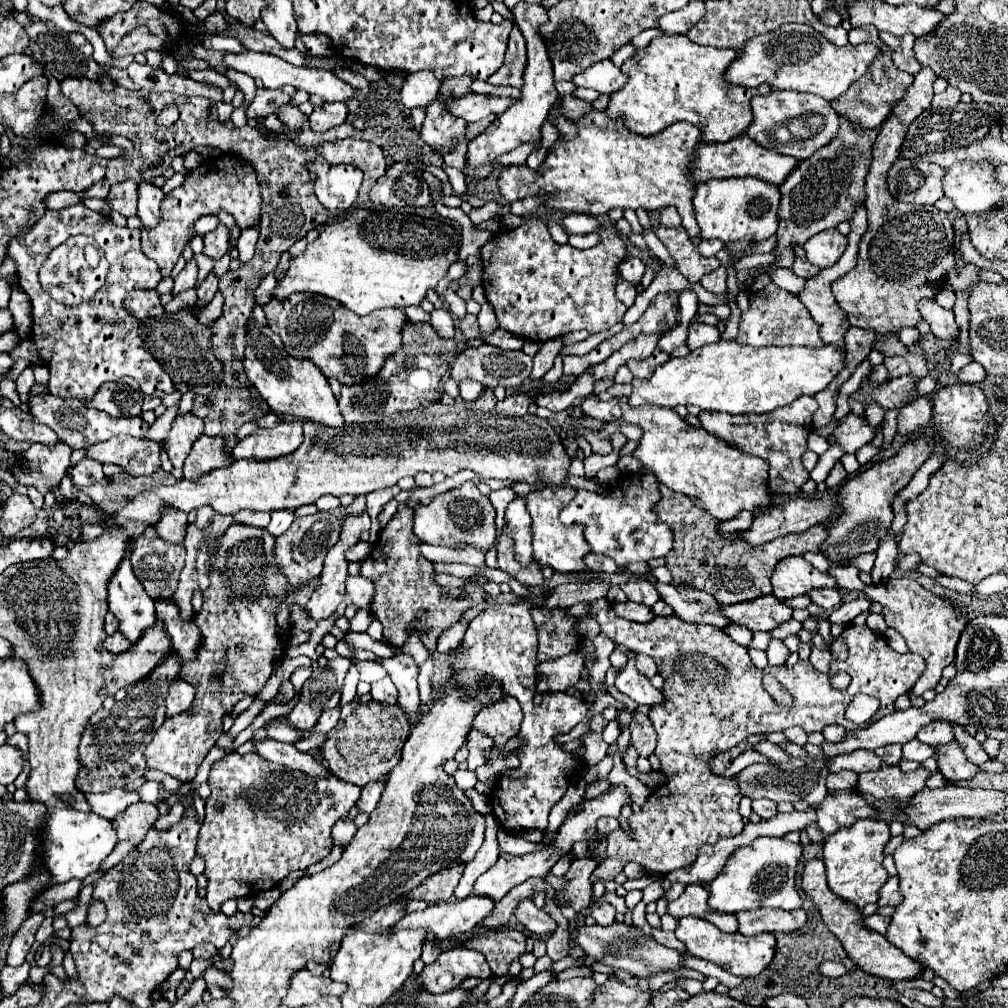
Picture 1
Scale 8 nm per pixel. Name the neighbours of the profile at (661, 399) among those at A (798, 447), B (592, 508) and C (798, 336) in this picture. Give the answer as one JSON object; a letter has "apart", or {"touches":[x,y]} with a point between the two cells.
{"A":{"touches":[755,412]},"B":"apart","C":{"touches":[778,345]}}

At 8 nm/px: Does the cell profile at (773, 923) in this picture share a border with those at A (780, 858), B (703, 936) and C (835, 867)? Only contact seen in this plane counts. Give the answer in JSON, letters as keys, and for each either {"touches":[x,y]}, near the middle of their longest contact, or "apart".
{"A":{"touches":[768,907]},"B":{"touches":[755,934]},"C":"apart"}

